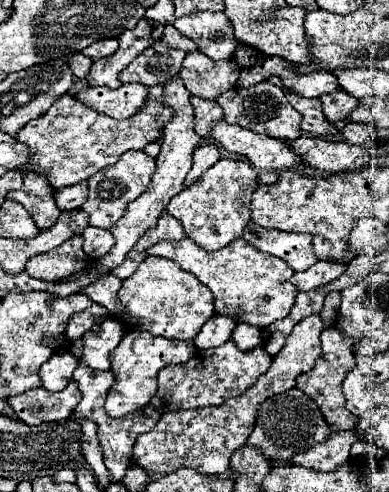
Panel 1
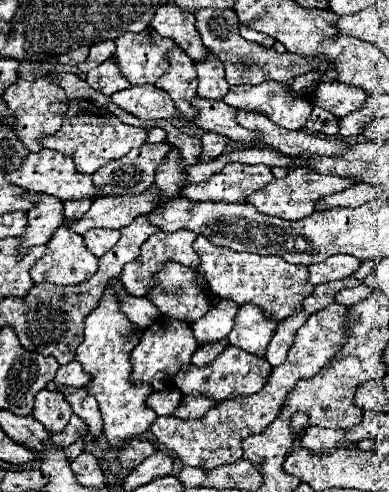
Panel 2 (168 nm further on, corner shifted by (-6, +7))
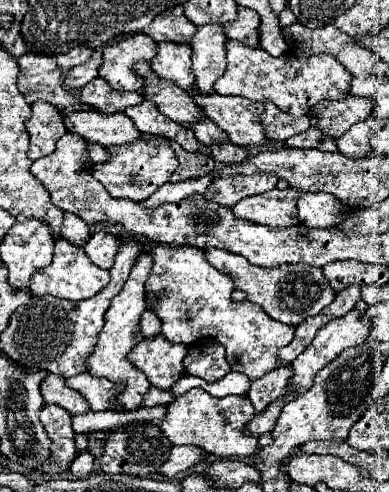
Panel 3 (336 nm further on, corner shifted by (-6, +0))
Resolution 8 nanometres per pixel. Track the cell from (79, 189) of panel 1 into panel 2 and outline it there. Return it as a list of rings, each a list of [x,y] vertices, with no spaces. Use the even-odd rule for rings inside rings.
[[[67,200],[63,214],[67,220],[79,220],[91,206],[91,200]]]

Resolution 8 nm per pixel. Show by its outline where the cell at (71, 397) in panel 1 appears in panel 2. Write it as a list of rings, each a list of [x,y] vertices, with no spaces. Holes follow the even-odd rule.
[[[41,390],[35,396],[35,408],[33,408],[33,418],[41,422],[49,434],[53,432],[63,432],[67,426],[69,418],[73,416],[69,402],[63,398],[61,392],[57,390]]]

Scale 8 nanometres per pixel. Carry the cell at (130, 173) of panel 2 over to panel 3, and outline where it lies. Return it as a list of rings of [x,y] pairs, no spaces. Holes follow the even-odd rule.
[[[139,139],[135,143],[109,147],[109,149],[113,157],[107,163],[97,163],[93,167],[93,177],[117,199],[121,197],[121,199],[131,199],[131,201],[143,201],[155,189],[167,183],[171,173],[177,169],[177,157],[167,139],[151,139],[151,141]]]

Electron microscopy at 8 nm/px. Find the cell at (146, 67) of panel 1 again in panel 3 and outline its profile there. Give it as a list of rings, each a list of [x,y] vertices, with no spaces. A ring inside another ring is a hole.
[[[143,33],[107,45],[103,47],[103,65],[99,69],[99,77],[103,77],[117,91],[143,93],[145,79],[137,75],[133,65],[139,61],[151,63],[155,53],[157,43]]]

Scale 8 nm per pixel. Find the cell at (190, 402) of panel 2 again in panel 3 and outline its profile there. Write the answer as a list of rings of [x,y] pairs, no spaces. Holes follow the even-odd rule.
[[[189,389],[185,395],[177,397],[175,403],[171,403],[167,407],[167,417],[161,421],[159,429],[165,433],[165,437],[173,445],[195,445],[217,457],[249,457],[257,451],[257,439],[247,437],[243,433],[251,415],[253,415],[253,405],[245,395],[229,395],[229,397],[217,399],[217,397],[211,397],[209,393],[205,393],[203,389]]]

